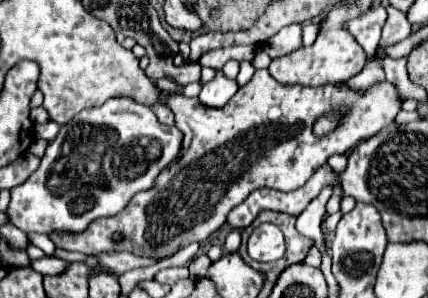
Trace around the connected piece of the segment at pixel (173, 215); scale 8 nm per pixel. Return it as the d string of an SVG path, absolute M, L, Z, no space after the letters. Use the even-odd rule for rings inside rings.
M258 69L254 77L250 79L250 83L240 87L236 95L222 109L204 107L196 97L184 97L180 93L170 93L164 103L172 110L175 125L178 125L178 129L184 133L180 157L168 167L170 173L160 173L154 187L144 193L134 195L128 207L120 211L120 215L108 217L108 219L96 219L94 223L88 225L86 231L78 235L64 235L64 237L50 235L52 241L66 251L80 251L80 253L96 255L100 261L100 267L108 269L114 277L120 277L122 273L130 269L154 265L156 263L154 257L142 257L142 255L148 255L148 251L164 251L164 259L166 259L166 257L172 257L178 249L194 241L206 241L216 229L220 229L226 223L228 213L236 205L240 205L254 189L270 187L278 191L294 191L302 187L314 175L318 167L326 165L328 157L336 153L344 155L358 141L368 139L376 135L378 131L382 131L384 127L388 127L390 123L394 123L394 117L402 105L394 85L390 85L388 81L378 83L362 93L354 93L350 89L338 89L334 85L312 89L304 85L280 85L268 73L268 69ZM334 105L348 105L350 111L346 113L342 125L334 133L318 139L312 133L312 125L320 115L328 113ZM114 233L120 233L122 241L112 241Z

